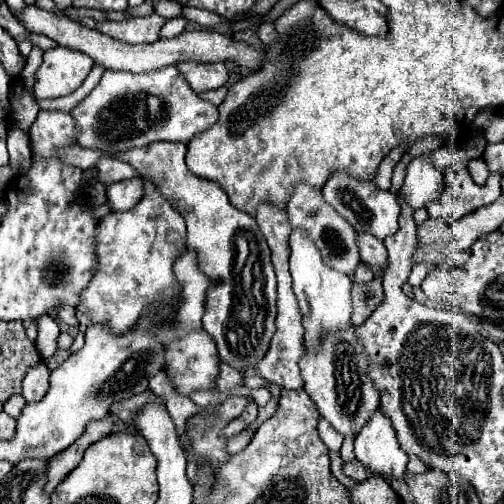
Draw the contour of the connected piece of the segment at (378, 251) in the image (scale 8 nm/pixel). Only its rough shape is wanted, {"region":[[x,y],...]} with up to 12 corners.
{"region":[[358,234],[364,264],[386,270],[388,254],[382,240]]}

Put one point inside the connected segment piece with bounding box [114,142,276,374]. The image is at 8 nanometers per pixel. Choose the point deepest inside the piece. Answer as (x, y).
(241, 304)

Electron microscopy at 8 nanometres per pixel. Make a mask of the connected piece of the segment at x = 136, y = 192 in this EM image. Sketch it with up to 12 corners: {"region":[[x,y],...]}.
{"region":[[142,178],[106,186],[112,210],[130,210],[144,194]]}

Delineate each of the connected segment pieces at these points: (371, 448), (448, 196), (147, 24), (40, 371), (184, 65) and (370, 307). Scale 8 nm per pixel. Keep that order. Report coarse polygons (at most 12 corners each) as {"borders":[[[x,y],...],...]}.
{"borders":[[[382,410],[354,442],[366,470],[404,480],[408,456]],[[466,164],[444,172],[430,218],[460,220],[501,195],[501,175],[472,182]],[[154,12],[122,22],[102,20],[96,30],[126,44],[158,40],[166,18]],[[44,362],[30,368],[22,382],[26,402],[48,392],[50,370]],[[180,62],[178,72],[194,92],[226,84],[228,70],[222,62]],[[382,280],[352,282],[352,324],[382,302]]]}

